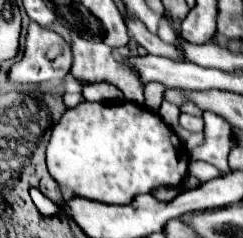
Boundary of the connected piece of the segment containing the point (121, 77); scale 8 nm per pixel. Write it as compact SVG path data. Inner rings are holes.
M73 34L71 52L73 52L71 74L75 78L115 84L123 94L127 94L129 102L143 104L143 84L137 82L137 78L133 76L133 72L129 72L129 66L125 62L113 58L111 48L107 44L89 42Z

